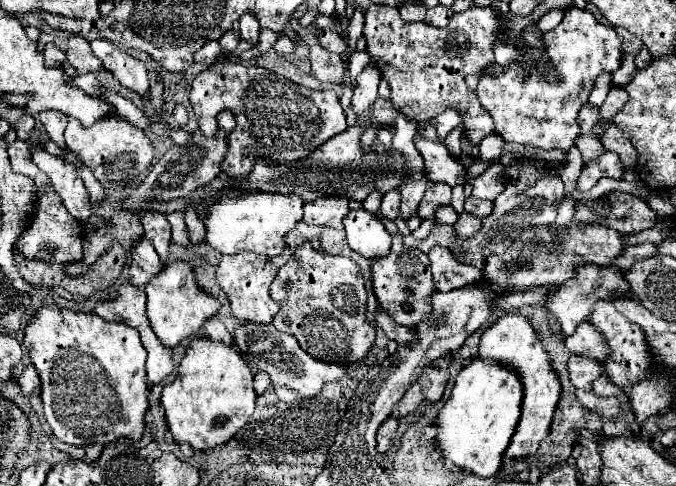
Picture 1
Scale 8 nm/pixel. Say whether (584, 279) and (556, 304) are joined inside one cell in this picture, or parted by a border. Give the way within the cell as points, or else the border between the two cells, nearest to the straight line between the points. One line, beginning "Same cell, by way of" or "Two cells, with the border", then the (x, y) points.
Same cell, by way of (574, 293)

